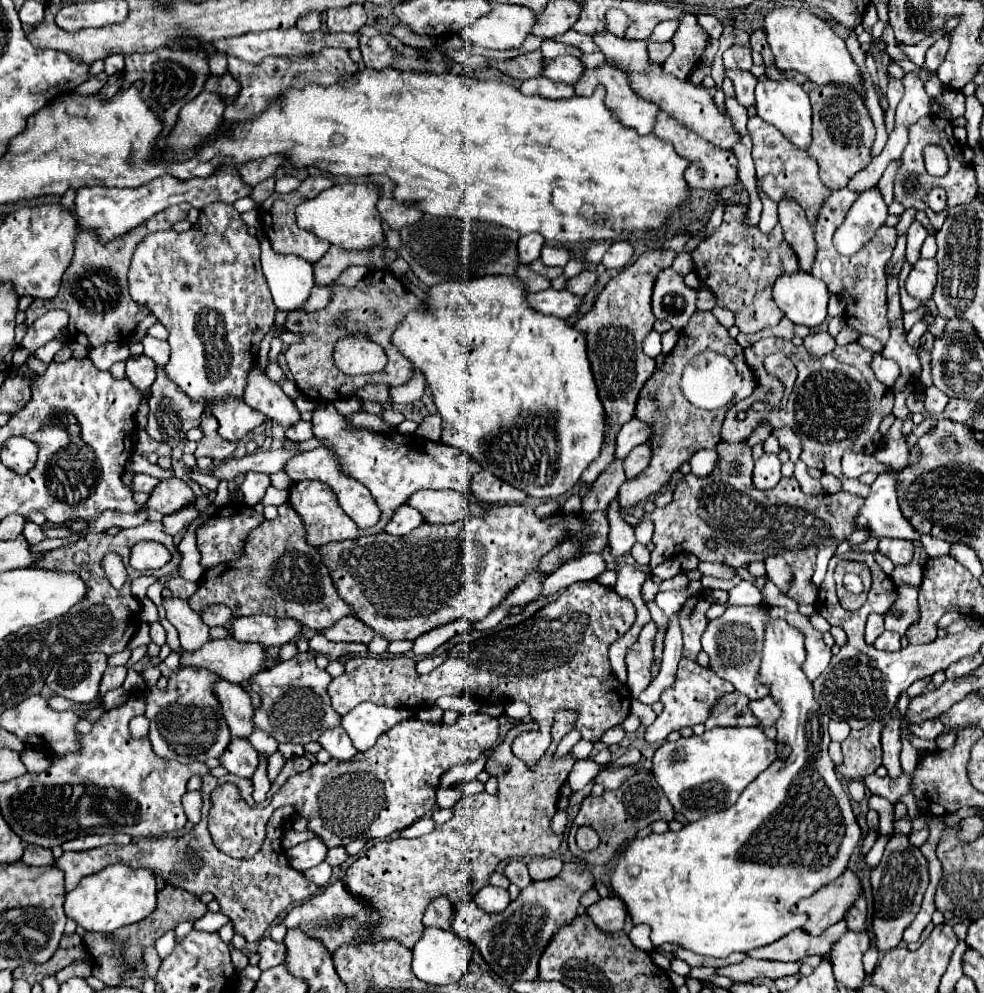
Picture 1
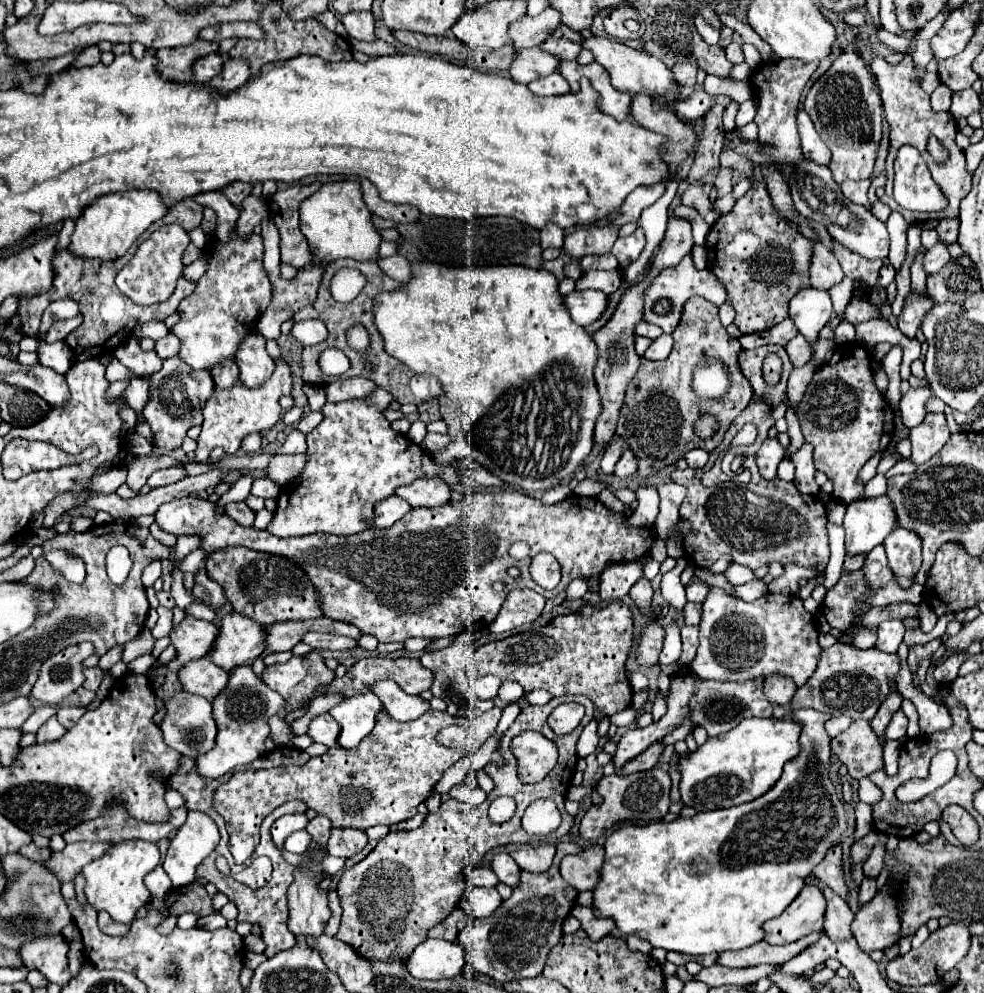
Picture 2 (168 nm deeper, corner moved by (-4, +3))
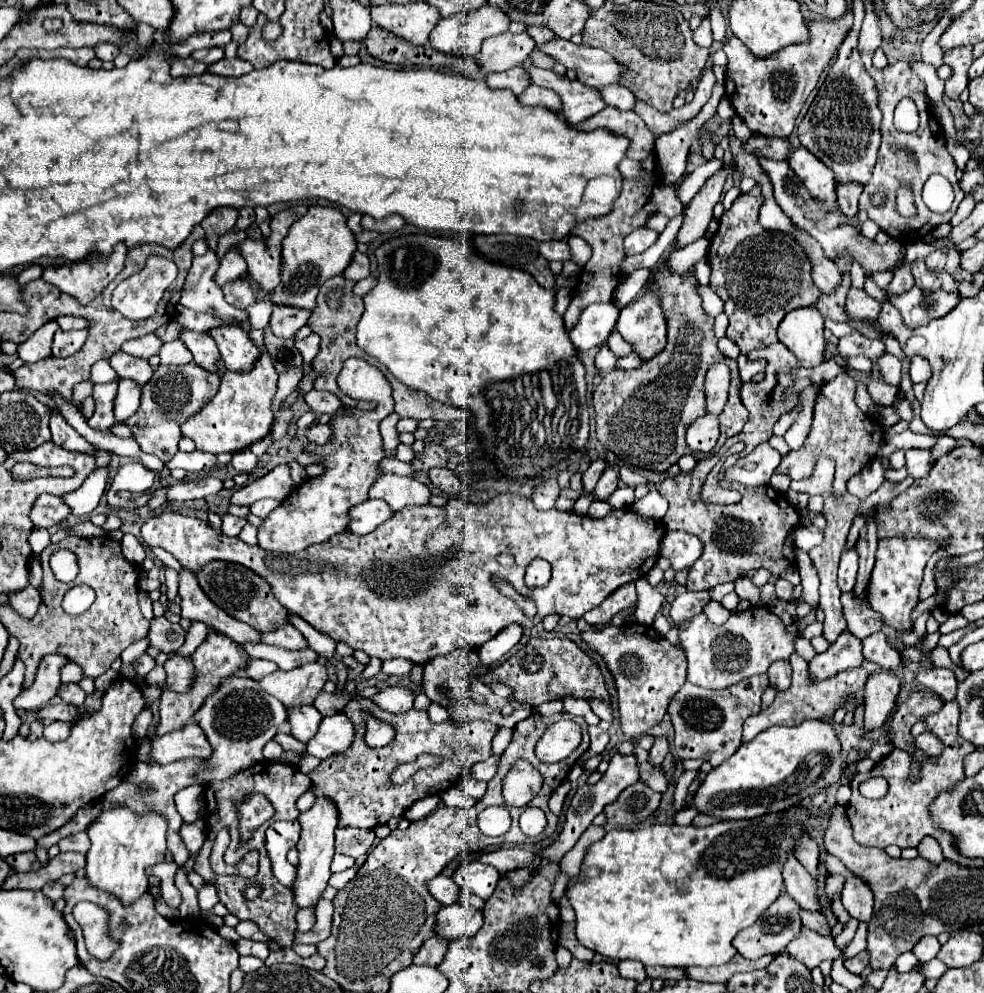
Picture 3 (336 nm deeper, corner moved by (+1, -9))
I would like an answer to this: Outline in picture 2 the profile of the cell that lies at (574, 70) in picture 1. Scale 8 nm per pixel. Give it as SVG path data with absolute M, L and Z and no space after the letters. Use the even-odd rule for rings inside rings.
M530 47L516 53L516 59L512 61L512 67L510 67L510 77L526 85L534 81L536 75L544 77L544 75L554 73L558 63L560 61L554 55L542 51L540 47Z

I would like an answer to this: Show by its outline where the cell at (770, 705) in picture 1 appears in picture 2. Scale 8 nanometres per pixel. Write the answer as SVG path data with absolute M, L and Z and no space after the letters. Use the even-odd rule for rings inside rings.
M772 675L772 679L764 679L764 695L770 703L788 707L790 699L794 697L796 691L796 683L792 683L792 679L788 679L786 675Z

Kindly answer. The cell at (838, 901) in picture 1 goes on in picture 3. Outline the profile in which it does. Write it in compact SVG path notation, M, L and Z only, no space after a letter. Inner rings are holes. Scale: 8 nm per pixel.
M783 893L783 895L775 901L775 905L771 905L771 907L759 917L759 923L755 923L755 925L739 931L739 935L733 939L733 943L735 943L735 949L737 949L745 959L759 959L759 957L769 955L769 953L777 955L777 953L783 953L783 951L787 949L787 945L789 945L795 937L799 937L801 927L803 927L803 923L801 923L801 907L799 907L799 903L795 903L795 899L791 899L787 893Z

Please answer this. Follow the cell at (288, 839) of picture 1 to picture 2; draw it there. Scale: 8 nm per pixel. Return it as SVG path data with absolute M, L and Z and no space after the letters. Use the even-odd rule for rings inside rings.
M314 817L312 821L308 821L306 831L310 833L312 841L308 845L308 849L304 851L304 861L298 865L296 873L294 873L294 883L288 889L288 907L290 907L290 931L292 933L302 933L304 937L308 935L320 935L324 933L326 921L330 919L330 907L328 907L328 893L322 891L318 885L322 881L324 869L322 869L322 859L326 857L326 843L330 837L330 819L328 817Z

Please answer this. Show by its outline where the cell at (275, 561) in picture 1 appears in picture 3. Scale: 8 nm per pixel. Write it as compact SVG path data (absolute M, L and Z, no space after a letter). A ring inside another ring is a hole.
M227 561L209 563L199 573L197 581L215 605L225 609L231 617L255 627L257 631L277 631L289 623L289 611L277 601L271 585L263 577L259 577L257 573L253 573L251 569L243 565L227 563Z

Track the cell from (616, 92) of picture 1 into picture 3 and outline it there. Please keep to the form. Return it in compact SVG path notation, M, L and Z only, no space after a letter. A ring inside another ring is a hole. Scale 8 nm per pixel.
M535 65L527 67L531 81L539 87L547 87L553 89L561 101L563 101L563 115L571 125L583 123L585 119L597 115L599 111L603 111L607 105L601 97L599 91L595 91L593 87L587 87L585 83L581 83L579 79L571 81L565 75L557 75L553 71L547 69L539 69Z

